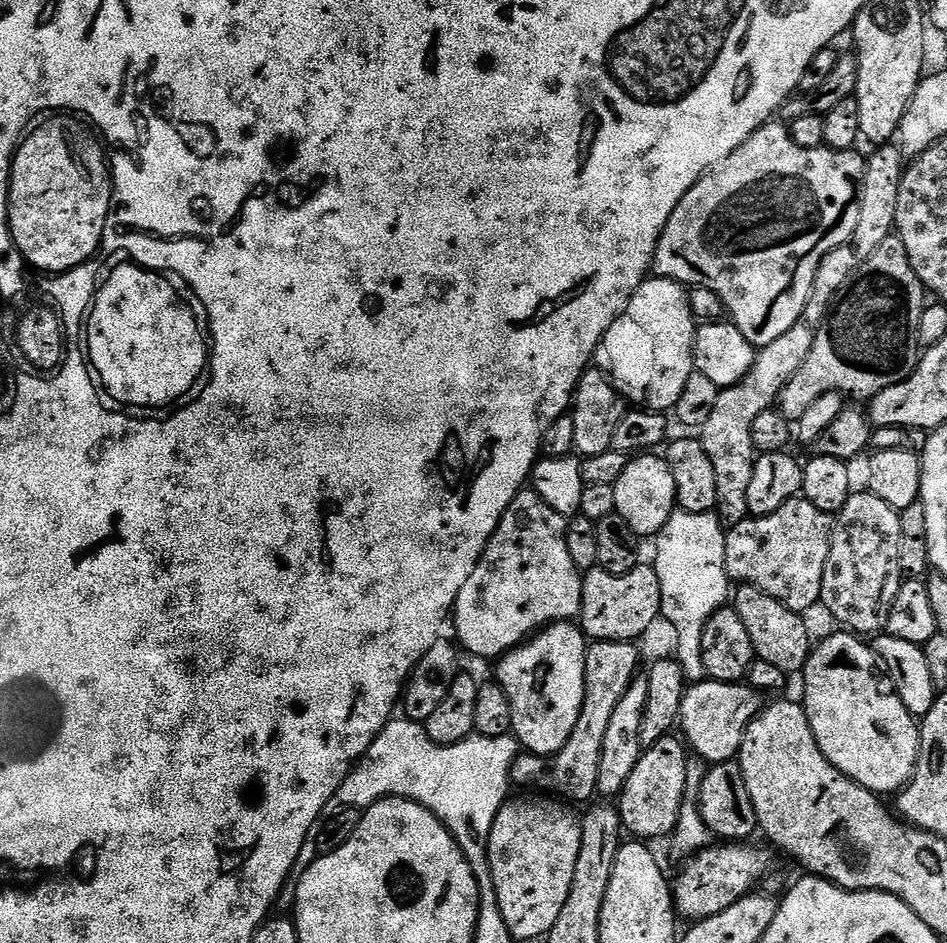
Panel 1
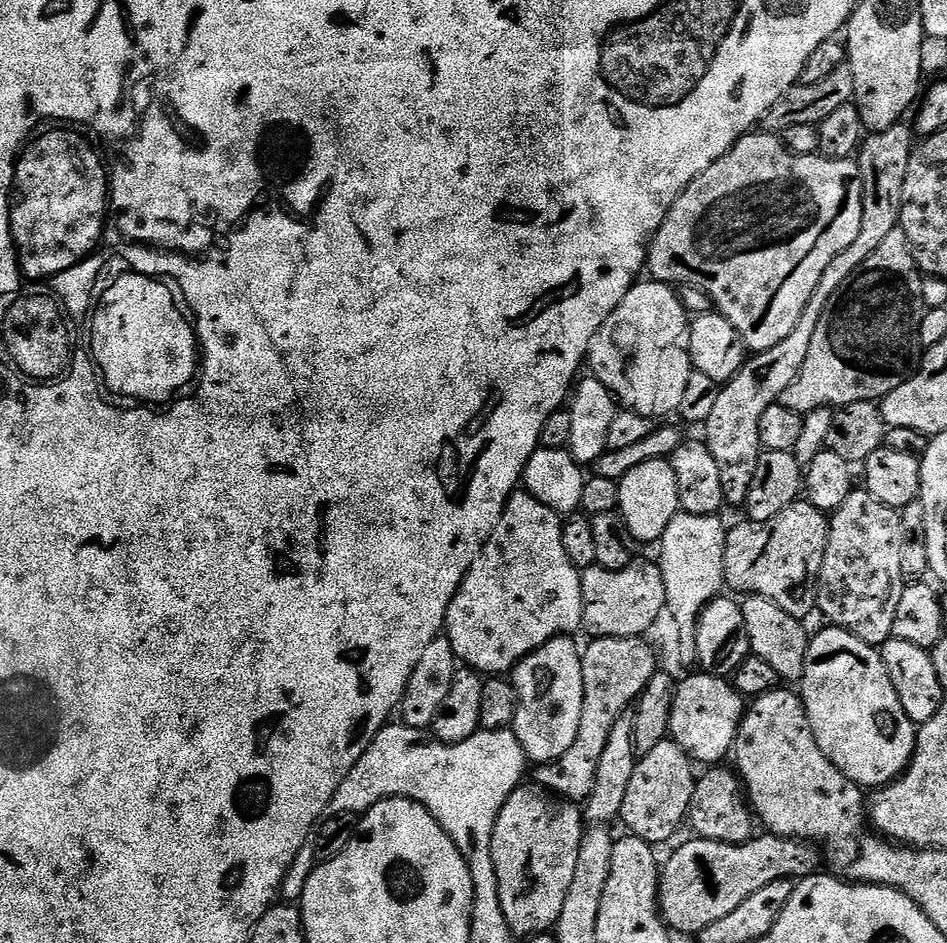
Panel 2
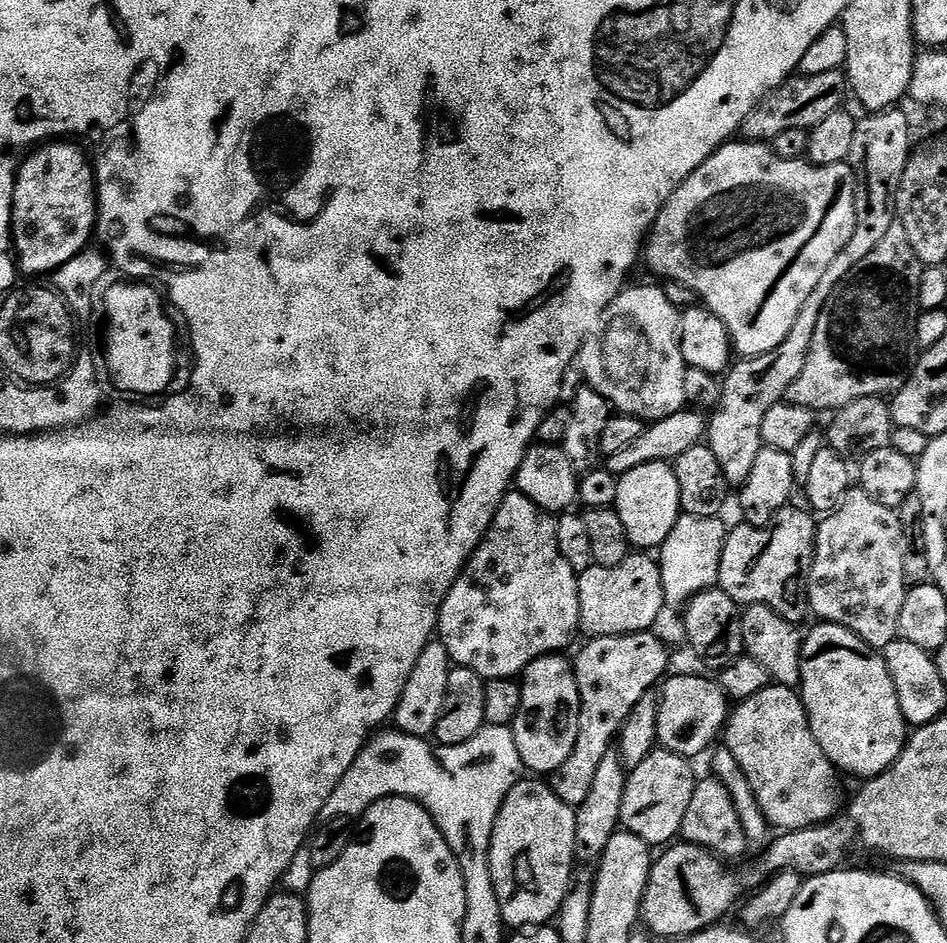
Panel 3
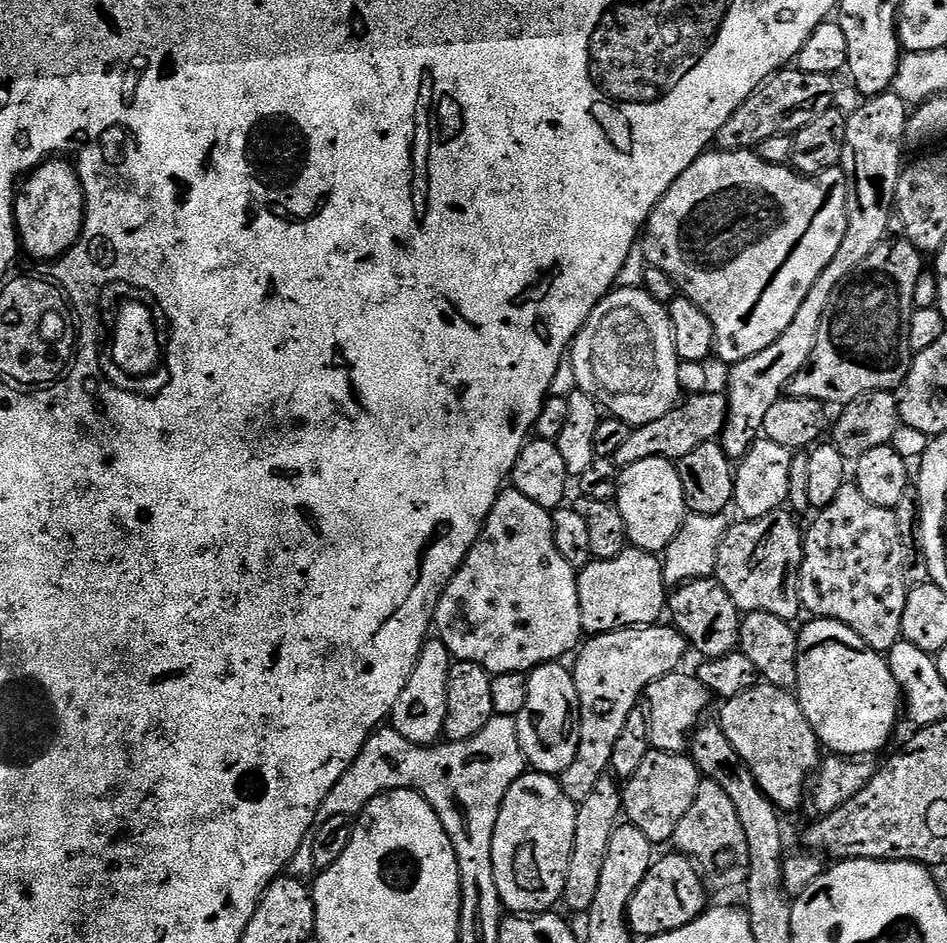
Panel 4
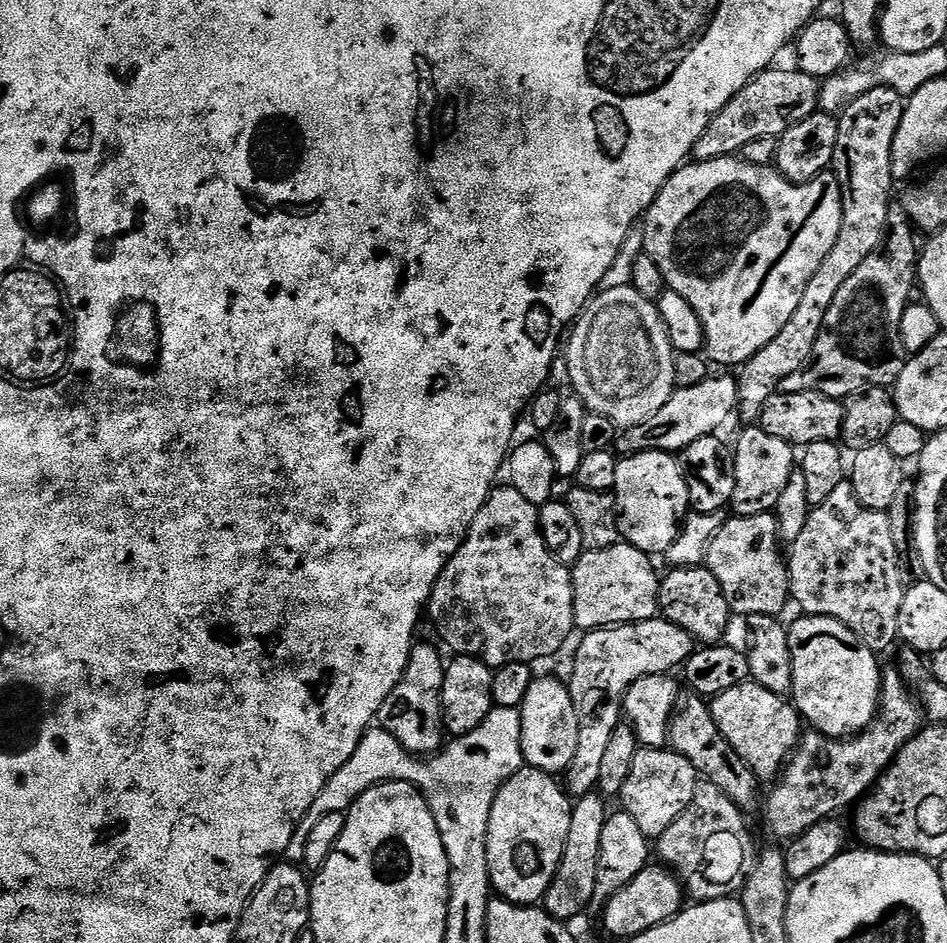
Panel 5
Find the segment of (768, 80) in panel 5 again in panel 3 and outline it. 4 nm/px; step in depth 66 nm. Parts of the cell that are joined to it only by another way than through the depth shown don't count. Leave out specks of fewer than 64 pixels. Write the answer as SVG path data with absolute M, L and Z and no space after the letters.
M830 70L830 74L814 74L813 76L793 75L766 94L753 108L750 114L740 123L739 135L748 142L770 142L785 130L795 128L811 129L826 118L834 110L845 103L844 92L849 91L847 75L841 70Z

